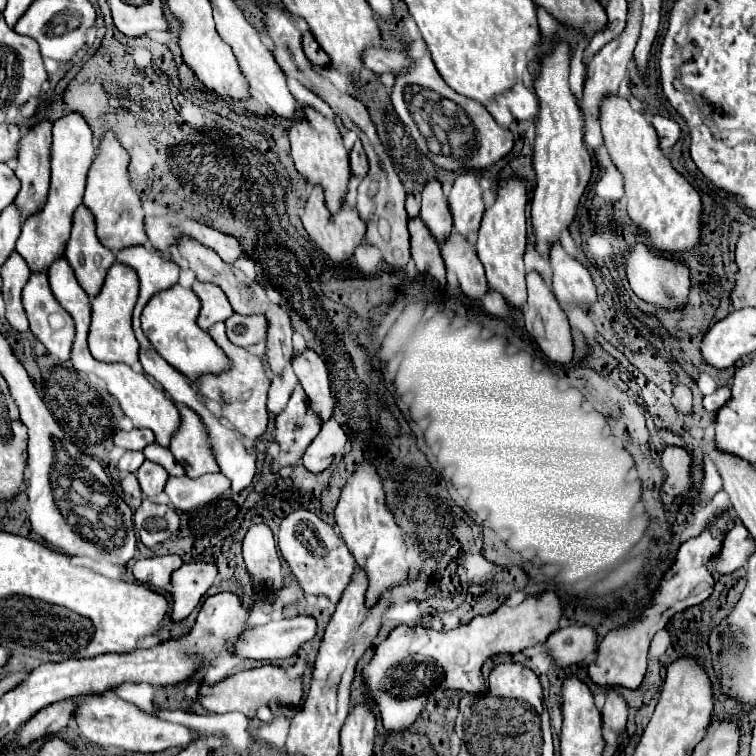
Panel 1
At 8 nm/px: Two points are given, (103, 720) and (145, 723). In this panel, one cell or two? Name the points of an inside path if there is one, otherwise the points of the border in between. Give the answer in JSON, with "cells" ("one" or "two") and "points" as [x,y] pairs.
{"cells":"one","points":[[108,727]]}

